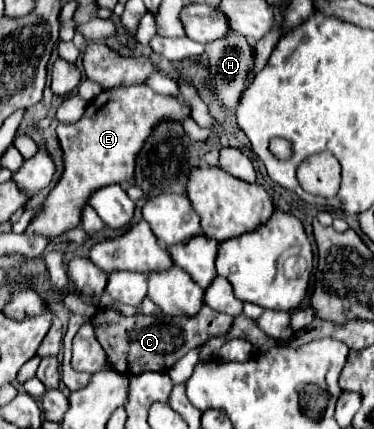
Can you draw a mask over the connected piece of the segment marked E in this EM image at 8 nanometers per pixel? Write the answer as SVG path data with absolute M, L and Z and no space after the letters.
M147 85L133 87L109 87L103 89L93 101L89 101L83 117L75 123L59 123L57 135L65 153L65 171L55 189L45 199L39 213L31 219L25 235L39 231L39 235L57 237L81 221L81 207L87 197L99 187L125 183L133 177L135 157L161 119L185 119L189 107L179 97L165 97L149 89Z

